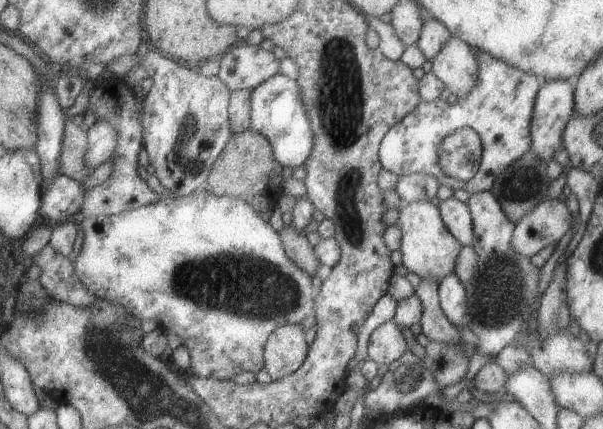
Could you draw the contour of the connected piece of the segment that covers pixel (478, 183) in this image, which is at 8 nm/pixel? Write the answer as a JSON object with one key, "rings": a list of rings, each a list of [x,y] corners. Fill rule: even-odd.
{"rings":[[[473,50],[476,60],[477,74],[473,88],[463,96],[456,97],[453,104],[441,99],[420,103],[401,121],[395,123],[381,139],[378,146],[378,161],[383,170],[389,171],[398,177],[413,173],[428,174],[437,179],[439,186],[446,186],[452,190],[464,190],[468,194],[490,190],[495,177],[505,170],[515,159],[525,154],[531,148],[530,122],[537,91],[541,87],[540,78],[524,73],[503,61],[494,59],[491,55],[480,50]],[[459,128],[470,128],[478,134],[482,146],[482,157],[477,174],[471,180],[453,180],[445,176],[438,165],[436,148],[446,136],[451,136]]]}

